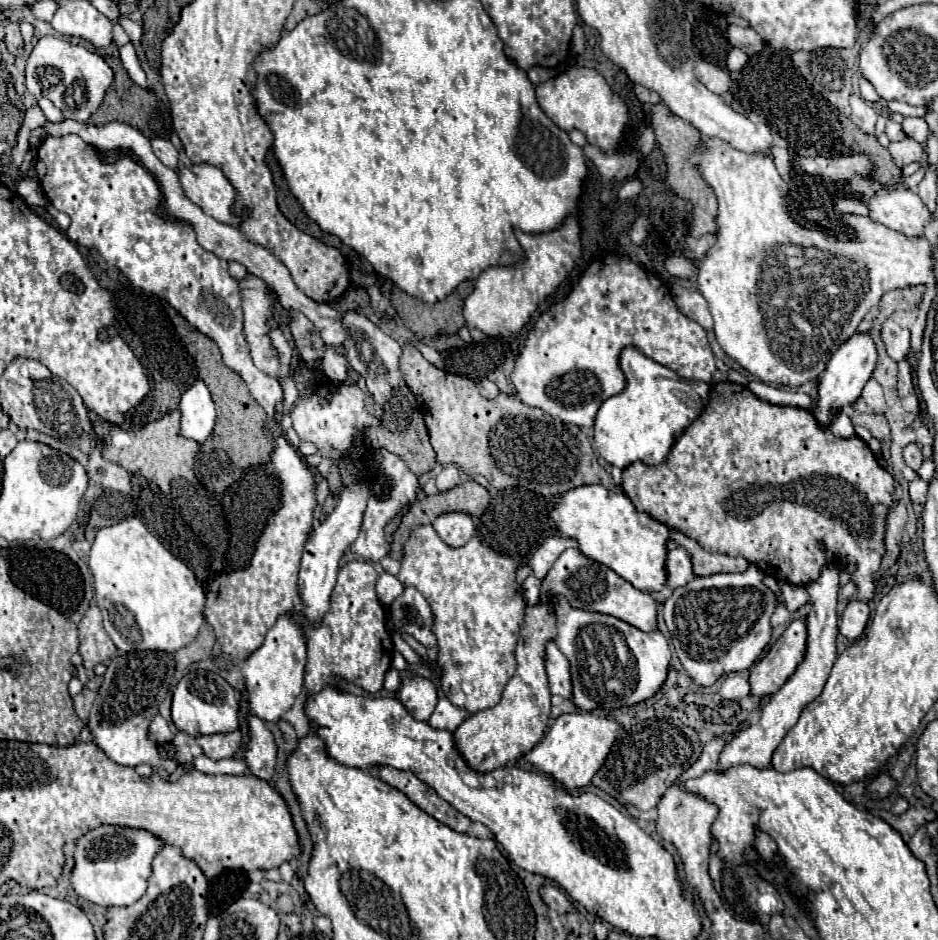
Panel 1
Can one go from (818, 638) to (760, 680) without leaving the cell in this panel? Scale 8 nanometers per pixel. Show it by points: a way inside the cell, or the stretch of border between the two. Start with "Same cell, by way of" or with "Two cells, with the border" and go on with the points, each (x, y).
Two cells, with the border (769, 698), (779, 692), (805, 659), (808, 638), (806, 620)

